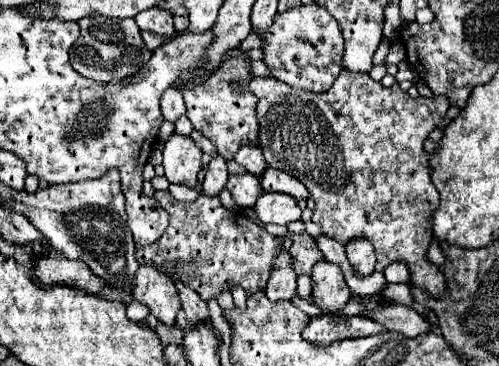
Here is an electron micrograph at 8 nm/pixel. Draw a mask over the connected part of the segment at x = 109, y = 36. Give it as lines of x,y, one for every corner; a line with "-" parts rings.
91,16
79,20
77,24
81,28
81,34
79,40
69,48
69,60
81,76
87,76
101,84
109,80
123,80
139,72
139,68
143,68
143,64
147,64
151,58
151,52
147,50
141,38
141,30
133,18
109,20
105,16

